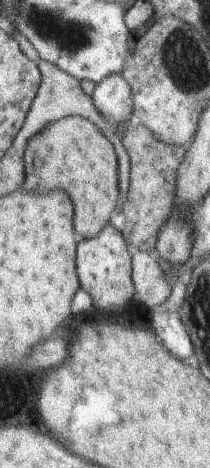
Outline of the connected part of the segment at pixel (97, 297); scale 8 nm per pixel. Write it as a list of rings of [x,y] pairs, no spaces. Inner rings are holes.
[[[117,221],[105,224],[93,238],[77,239],[75,257],[78,283],[89,296],[95,312],[117,315],[125,311],[132,301],[135,290],[132,282],[130,255]]]

